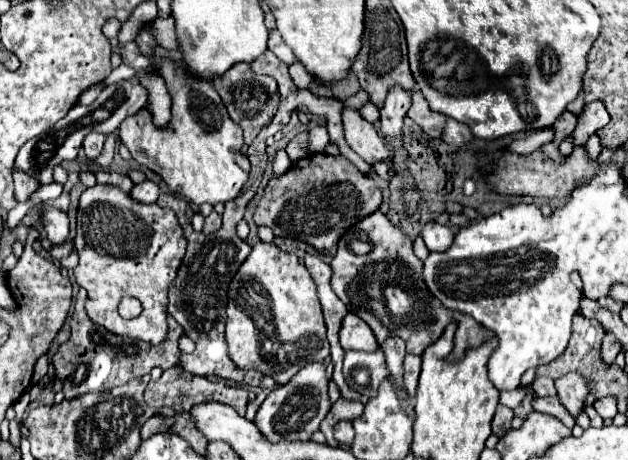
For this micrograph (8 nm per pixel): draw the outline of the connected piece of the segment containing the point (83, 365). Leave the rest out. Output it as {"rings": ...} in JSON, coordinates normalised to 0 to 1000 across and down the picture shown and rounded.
{"rings":[[[127,628],[115,693],[111,693],[115,728],[83,776],[86,824],[99,828],[102,867],[118,867],[134,854],[166,854],[188,837],[204,833],[213,820],[236,815],[245,798],[271,802],[283,793],[283,780],[287,780],[283,737],[293,728],[290,711],[271,715],[271,737],[264,737],[264,746],[255,746],[255,750],[232,750],[226,741],[217,746],[217,741],[182,728],[169,720],[166,711],[156,711],[153,702],[146,702],[134,676],[134,654],[137,654],[137,633]]]}

